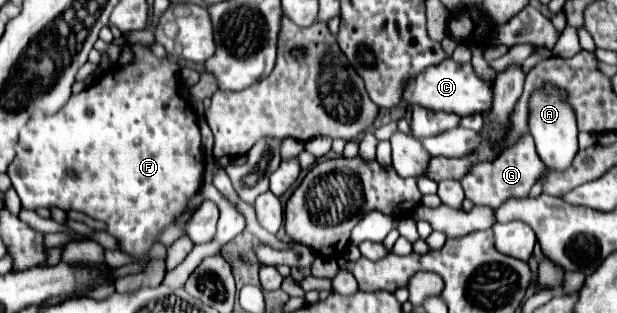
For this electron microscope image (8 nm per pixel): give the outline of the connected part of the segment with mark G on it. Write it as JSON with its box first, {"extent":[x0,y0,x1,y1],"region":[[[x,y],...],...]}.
{"extent":[461,134,545,208],"region":[[[529,134],[521,136],[513,148],[505,148],[501,156],[493,162],[477,162],[468,173],[461,178],[465,197],[473,200],[473,204],[485,204],[499,208],[507,198],[523,198],[529,196],[535,180],[545,172],[545,164],[541,164],[541,158],[535,152],[533,138]]]}

